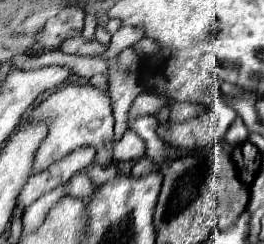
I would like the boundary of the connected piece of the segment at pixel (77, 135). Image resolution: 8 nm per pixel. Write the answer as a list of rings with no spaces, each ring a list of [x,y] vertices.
[[[69,84],[69,86],[59,88],[57,92],[53,92],[49,98],[45,98],[41,104],[37,104],[31,110],[29,122],[37,122],[37,120],[45,120],[47,126],[49,126],[49,132],[35,152],[33,174],[43,172],[53,162],[57,162],[63,156],[67,156],[69,152],[73,152],[75,148],[81,148],[81,146],[101,148],[101,146],[105,146],[107,142],[113,140],[111,98],[95,86]]]

